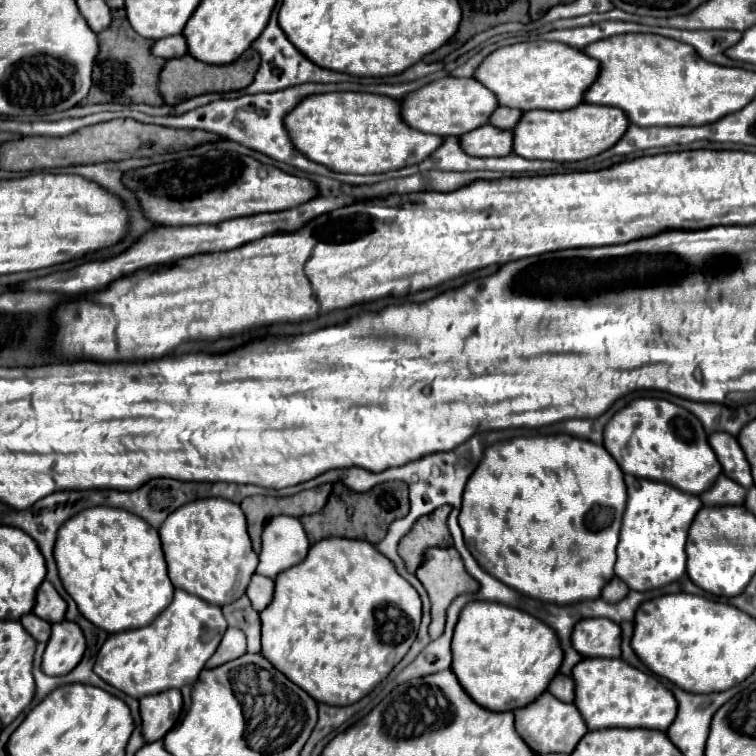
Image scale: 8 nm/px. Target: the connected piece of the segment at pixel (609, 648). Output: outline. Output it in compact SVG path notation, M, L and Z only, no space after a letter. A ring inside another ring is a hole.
M584 619L572 629L572 647L582 657L620 657L620 627L610 619Z

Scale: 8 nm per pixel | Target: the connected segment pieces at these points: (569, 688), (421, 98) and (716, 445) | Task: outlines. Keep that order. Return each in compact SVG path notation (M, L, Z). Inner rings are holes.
M562 673L556 675L556 679L552 679L552 683L548 685L548 691L556 699L560 699L564 703L572 703L574 701L574 681L568 675L562 675Z
M444 77L438 81L432 81L418 91L408 93L400 101L400 113L406 125L412 129L418 129L422 133L432 133L438 137L446 135L462 135L476 127L486 125L492 111L498 107L496 97L492 91L488 91L482 83L476 79L458 79L458 77Z
M712 433L708 437L710 447L716 451L716 457L720 459L724 475L730 479L736 479L742 487L752 487L752 475L750 475L750 465L744 457L742 447L738 445L738 439L728 433Z

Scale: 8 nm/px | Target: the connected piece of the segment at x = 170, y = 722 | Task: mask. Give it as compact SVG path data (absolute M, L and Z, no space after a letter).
M162 691L140 699L142 737L150 741L162 739L176 723L182 711L180 691Z

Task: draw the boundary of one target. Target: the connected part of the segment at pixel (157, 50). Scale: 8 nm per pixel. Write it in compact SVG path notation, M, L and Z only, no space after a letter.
M172 35L172 39L160 39L152 45L152 55L162 59L172 59L186 55L186 39L184 35Z

